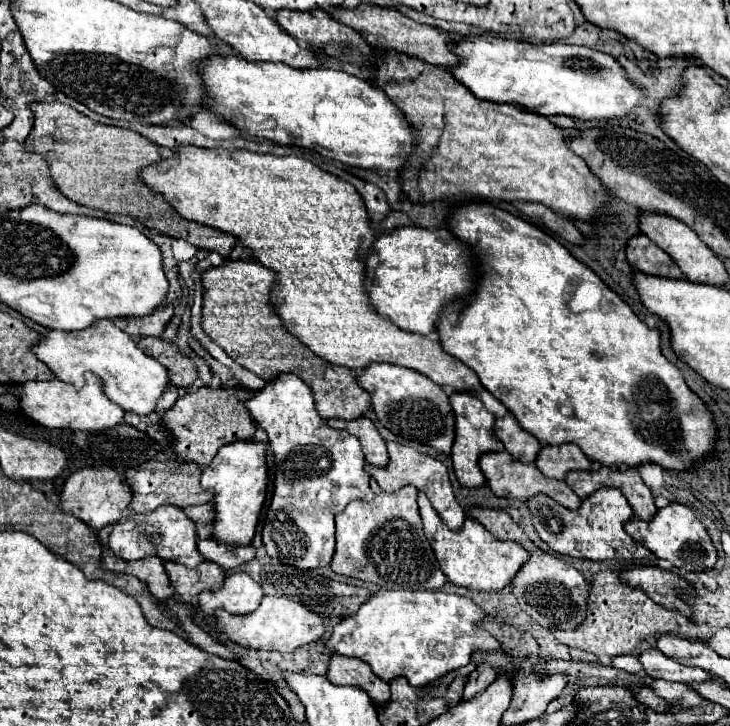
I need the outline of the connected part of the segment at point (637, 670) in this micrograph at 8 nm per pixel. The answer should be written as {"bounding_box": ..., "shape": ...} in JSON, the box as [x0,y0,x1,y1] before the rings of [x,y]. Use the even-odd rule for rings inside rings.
{"bounding_box":[611,656,643,674],"shape":[[[617,656],[611,662],[611,666],[617,668],[617,670],[625,670],[629,674],[643,674],[643,668],[637,662],[637,656]]]}

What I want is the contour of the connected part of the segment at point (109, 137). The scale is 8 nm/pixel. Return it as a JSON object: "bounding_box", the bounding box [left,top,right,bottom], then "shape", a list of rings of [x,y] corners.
{"bounding_box":[23,102,237,258],"shape":[[[31,102],[31,112],[35,116],[35,124],[23,146],[29,152],[45,156],[51,180],[63,196],[89,208],[131,216],[145,228],[155,228],[169,238],[183,238],[201,250],[217,252],[223,258],[229,256],[237,244],[233,236],[181,218],[167,200],[139,182],[137,172],[147,164],[161,160],[159,148],[153,142],[147,142],[147,138],[133,130],[93,122],[91,118],[61,102]]]}

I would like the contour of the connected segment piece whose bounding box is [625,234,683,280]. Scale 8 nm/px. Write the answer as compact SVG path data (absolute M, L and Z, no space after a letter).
M637 234L627 242L627 260L633 268L665 278L683 278L677 264L671 260L667 252L663 252L655 242L651 242L645 234Z

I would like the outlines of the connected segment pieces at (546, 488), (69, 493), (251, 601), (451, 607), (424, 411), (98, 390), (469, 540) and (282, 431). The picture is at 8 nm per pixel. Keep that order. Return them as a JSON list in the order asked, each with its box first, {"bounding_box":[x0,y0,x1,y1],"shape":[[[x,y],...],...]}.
[{"bounding_box":[479,450,581,510],"shape":[[[507,450],[503,452],[487,452],[479,458],[479,468],[487,478],[489,488],[497,494],[497,496],[505,496],[505,498],[519,498],[519,500],[529,500],[531,496],[543,492],[547,496],[551,496],[555,502],[559,502],[561,506],[569,508],[569,510],[577,510],[581,504],[581,498],[563,482],[563,480],[555,480],[555,478],[547,478],[539,472],[539,468],[535,464],[521,464],[517,460],[511,458],[511,454]]]},{"bounding_box":[59,466,131,530],"shape":[[[103,466],[103,468],[81,468],[73,472],[63,486],[59,506],[63,512],[71,512],[93,530],[101,530],[107,524],[115,524],[123,516],[123,510],[129,506],[129,502],[131,502],[131,488],[127,486],[125,476],[111,466]]]},{"bounding_box":[199,572,263,614],"shape":[[[239,572],[227,576],[225,584],[217,592],[201,592],[199,606],[205,614],[213,614],[217,608],[223,608],[231,614],[249,614],[253,612],[263,598],[263,590],[251,576]]]},{"bounding_box":[325,590,499,688],"shape":[[[379,590],[375,592],[359,612],[343,618],[335,628],[331,638],[325,642],[329,650],[341,656],[359,658],[365,664],[371,666],[371,670],[385,682],[391,682],[393,678],[407,678],[407,682],[415,688],[427,686],[441,676],[445,676],[451,670],[457,670],[461,666],[469,664],[473,650],[499,650],[499,642],[485,632],[479,624],[485,618],[485,612],[469,598],[457,596],[457,594],[445,594],[439,590]]]},{"bounding_box":[357,364,455,454],"shape":[[[371,364],[363,374],[357,376],[357,384],[371,394],[371,406],[381,426],[397,436],[403,436],[405,440],[423,442],[439,452],[449,454],[455,438],[453,408],[447,400],[447,394],[433,380],[403,366]]]},{"bounding_box":[19,374,123,432],"shape":[[[85,374],[85,384],[81,388],[75,388],[71,382],[61,380],[45,380],[45,382],[25,382],[21,386],[19,396],[19,408],[37,424],[47,428],[71,428],[71,430],[83,430],[83,432],[99,432],[107,430],[119,422],[123,422],[123,410],[111,402],[99,378],[95,374]]]},{"bounding_box":[419,492,527,590],"shape":[[[419,492],[419,512],[423,518],[425,536],[435,552],[435,558],[443,574],[449,582],[457,586],[467,586],[475,590],[501,590],[507,584],[511,584],[511,580],[527,560],[527,552],[523,550],[523,546],[519,546],[517,542],[495,538],[477,520],[467,518],[457,532],[449,530],[445,522],[439,518],[439,514],[433,510],[425,492]]]},{"bounding_box":[245,374,371,570],"shape":[[[279,374],[245,402],[253,420],[267,432],[275,456],[275,488],[263,524],[263,546],[271,558],[303,570],[327,566],[335,550],[333,516],[351,500],[371,500],[361,444],[345,430],[333,430],[317,414],[313,394],[295,374]]]}]

